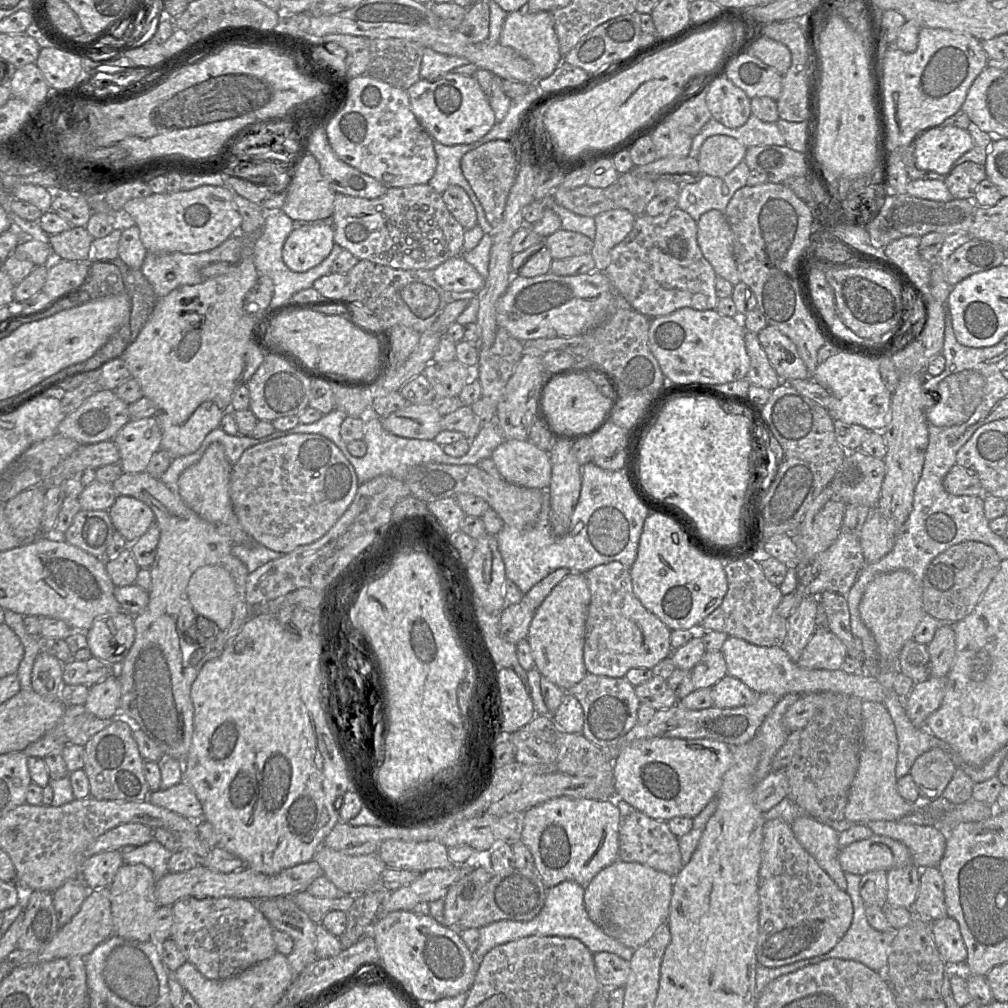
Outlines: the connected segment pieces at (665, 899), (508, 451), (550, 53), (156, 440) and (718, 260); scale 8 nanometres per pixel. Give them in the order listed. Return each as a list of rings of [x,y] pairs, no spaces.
[[[620,859],[602,869],[585,887],[584,905],[589,918],[604,933],[624,946],[636,950],[647,942],[657,930],[667,924],[672,898],[674,877],[638,862]]]
[[[504,440],[490,458],[505,481],[526,488],[548,489],[551,480],[549,454],[528,440]]]
[[[526,8],[508,13],[499,38],[499,43],[503,46],[513,48],[522,57],[530,61],[535,68],[538,80],[551,76],[563,61],[551,12],[541,11],[538,13],[530,13]]]
[[[155,416],[130,420],[112,439],[119,451],[119,465],[123,473],[140,473],[146,470],[153,455],[160,449],[162,432]]]
[[[710,210],[697,222],[697,243],[718,277],[733,286],[741,282],[733,255],[732,231],[723,212]]]

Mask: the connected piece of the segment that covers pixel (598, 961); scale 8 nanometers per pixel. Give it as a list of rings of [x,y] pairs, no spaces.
[[[611,952],[594,953],[593,961],[602,989],[624,988],[630,975],[629,961]]]

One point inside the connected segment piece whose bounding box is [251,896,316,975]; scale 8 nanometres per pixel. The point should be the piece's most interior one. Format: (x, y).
(283, 914)

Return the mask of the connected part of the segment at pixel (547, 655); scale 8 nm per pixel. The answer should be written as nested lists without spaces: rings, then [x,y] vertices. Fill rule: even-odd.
[[[569,572],[543,600],[531,620],[527,641],[534,667],[541,676],[565,691],[580,682],[587,674],[583,648],[590,603],[590,591],[583,573]]]

